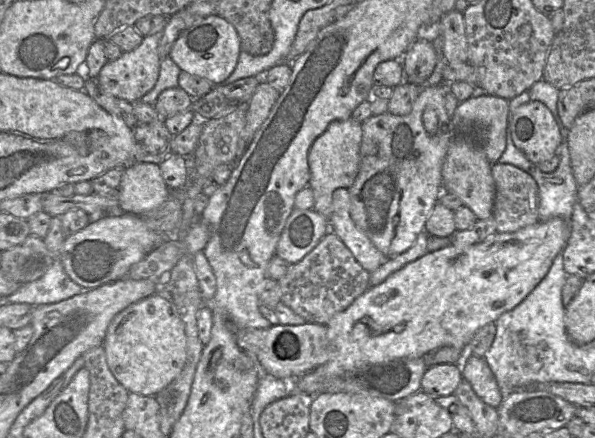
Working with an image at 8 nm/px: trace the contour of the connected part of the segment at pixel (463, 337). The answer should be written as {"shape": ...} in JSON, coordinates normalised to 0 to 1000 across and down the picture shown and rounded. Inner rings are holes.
{"shape":[[[931,495],[866,530],[834,530],[807,555],[751,559],[689,598],[637,651],[620,655],[590,696],[553,731],[548,742],[553,820],[486,870],[489,897],[501,895],[523,911],[546,897],[548,879],[558,868],[615,836],[672,817],[713,817],[724,801],[746,790],[782,799],[808,747],[832,737],[845,715],[866,703],[899,660],[919,628],[933,587],[950,566],[958,537],[958,509]]]}

